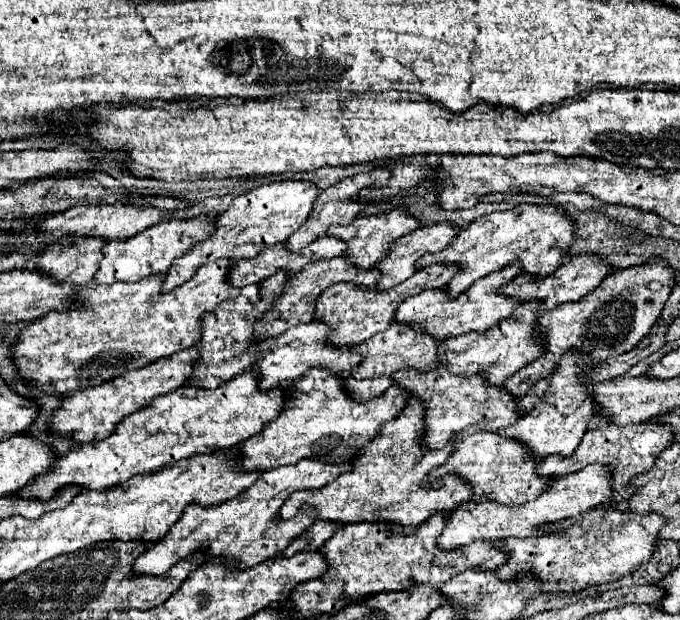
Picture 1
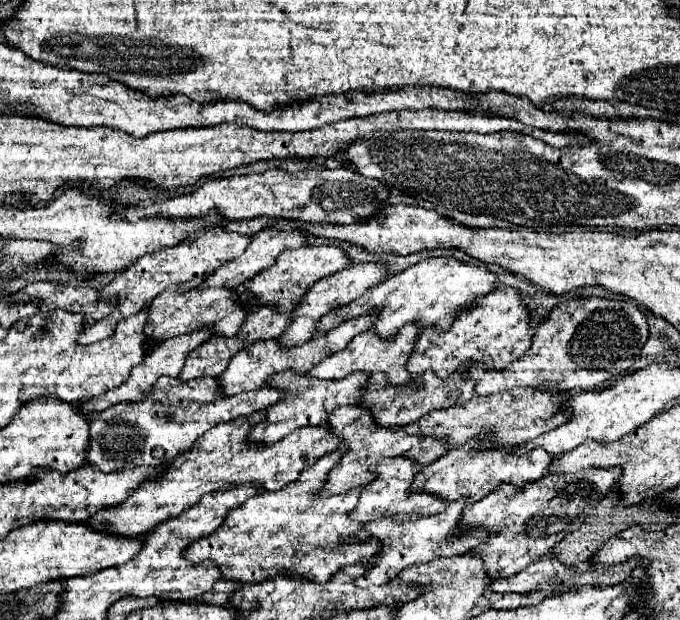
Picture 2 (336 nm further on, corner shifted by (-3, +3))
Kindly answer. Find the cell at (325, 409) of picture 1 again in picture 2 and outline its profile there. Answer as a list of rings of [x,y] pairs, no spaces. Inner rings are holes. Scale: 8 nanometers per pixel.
[[[235,418],[235,422],[223,422],[221,426],[213,426],[207,434],[195,440],[195,446],[191,450],[179,454],[179,458],[171,462],[169,470],[163,476],[149,478],[125,502],[107,510],[99,510],[95,516],[91,516],[91,526],[133,538],[149,532],[159,522],[175,518],[183,510],[189,510],[195,500],[209,492],[225,490],[247,482],[253,482],[255,486],[265,490],[279,490],[289,482],[295,482],[301,470],[311,466],[311,462],[317,462],[319,458],[337,450],[343,444],[343,438],[335,438],[335,434],[331,434],[331,430],[327,430],[327,426],[323,424],[311,426],[309,430],[295,430],[293,434],[285,436],[281,442],[275,444],[255,444],[249,440],[255,424],[257,422],[253,420]]]

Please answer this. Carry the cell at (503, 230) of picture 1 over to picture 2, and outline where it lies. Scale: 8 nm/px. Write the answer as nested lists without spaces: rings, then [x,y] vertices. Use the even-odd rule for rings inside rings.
[[[435,256],[435,258],[423,258],[421,262],[409,266],[401,274],[395,274],[387,280],[383,280],[379,286],[367,290],[361,298],[335,308],[333,312],[327,312],[319,320],[319,332],[327,332],[335,326],[339,326],[345,320],[363,316],[371,312],[373,308],[379,308],[379,316],[375,324],[371,326],[379,336],[389,338],[397,334],[397,330],[407,324],[407,322],[417,322],[419,326],[439,326],[441,330],[447,330],[451,326],[451,320],[455,314],[461,314],[475,298],[483,298],[483,294],[491,292],[499,284],[497,274],[491,272],[483,264],[467,264],[459,258],[449,258],[449,256]]]

